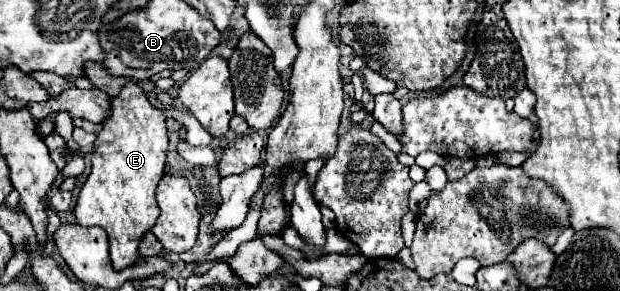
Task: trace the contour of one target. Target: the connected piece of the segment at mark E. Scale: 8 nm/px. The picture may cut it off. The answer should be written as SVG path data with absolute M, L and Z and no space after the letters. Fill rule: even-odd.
M131 81L111 101L111 117L103 121L103 131L93 143L93 171L87 177L75 205L77 223L83 227L103 227L109 235L109 253L115 271L123 271L139 261L139 243L159 217L155 189L163 177L167 157L165 113L155 109L143 89Z

